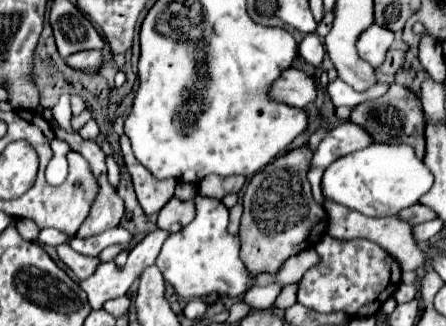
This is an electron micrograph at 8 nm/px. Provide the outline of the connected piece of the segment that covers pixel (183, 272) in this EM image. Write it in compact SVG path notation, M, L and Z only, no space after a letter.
M203 194L193 196L195 220L181 232L171 234L157 258L157 268L163 278L183 298L205 298L211 294L239 296L253 286L253 274L249 274L239 258L239 238L227 234L229 210L217 198Z

